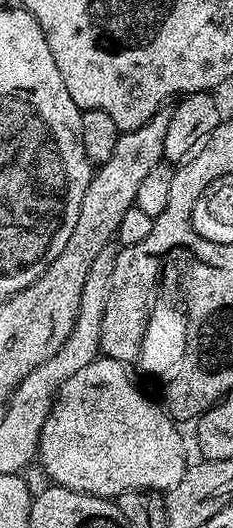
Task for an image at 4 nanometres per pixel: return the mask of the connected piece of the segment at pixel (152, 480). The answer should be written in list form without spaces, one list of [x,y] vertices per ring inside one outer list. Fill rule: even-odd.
[[[102,355],[88,363],[88,367],[80,367],[76,375],[62,384],[38,444],[41,468],[49,474],[51,482],[82,494],[111,499],[128,490],[153,489],[165,493],[180,483],[188,468],[181,428],[161,404],[156,405],[134,386],[130,373],[122,361]]]

